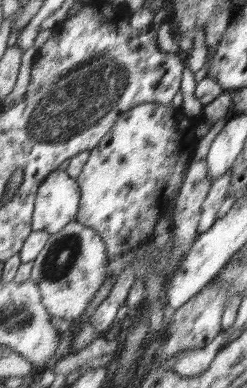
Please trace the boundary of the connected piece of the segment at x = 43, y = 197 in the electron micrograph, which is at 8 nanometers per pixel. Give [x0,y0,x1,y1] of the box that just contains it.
[32,169,80,234]

